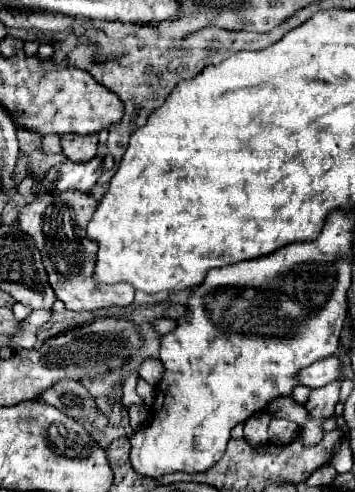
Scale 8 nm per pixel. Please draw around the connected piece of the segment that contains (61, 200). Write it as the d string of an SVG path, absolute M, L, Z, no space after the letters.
M67 190L67 192L49 192L41 198L35 198L19 214L19 226L23 232L33 236L49 284L55 290L57 298L65 302L67 310L97 310L105 306L129 306L133 302L135 290L129 284L99 284L93 282L93 266L97 246L87 238L87 222L91 220L97 202L87 194Z

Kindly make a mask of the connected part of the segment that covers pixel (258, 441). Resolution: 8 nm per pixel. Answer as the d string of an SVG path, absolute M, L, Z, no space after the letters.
M259 412L257 416L253 416L245 422L245 438L249 440L251 446L259 448L269 440L267 428L269 428L271 420L273 420L273 416L269 412Z

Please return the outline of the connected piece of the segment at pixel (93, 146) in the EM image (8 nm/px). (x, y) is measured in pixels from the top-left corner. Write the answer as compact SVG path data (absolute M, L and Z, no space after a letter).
M63 134L61 136L61 146L63 154L75 163L87 162L93 160L97 154L97 136L81 136L81 134Z

